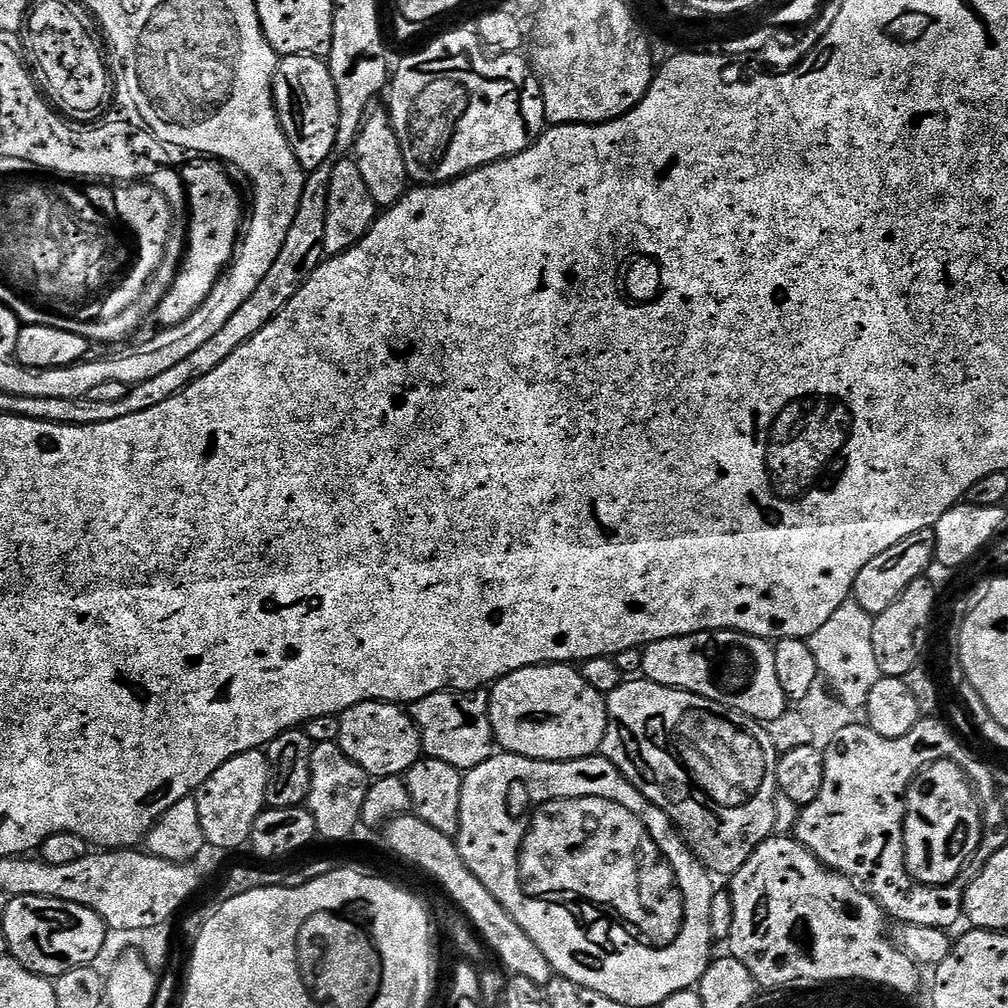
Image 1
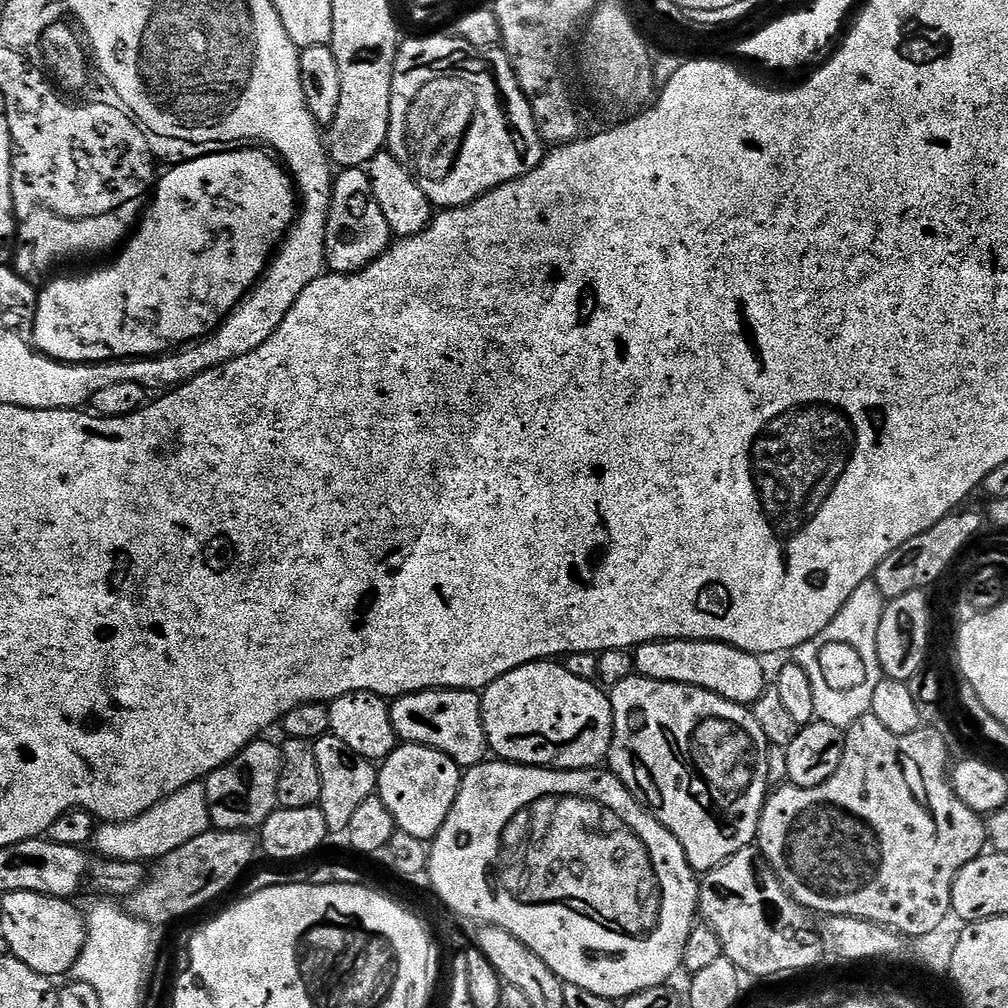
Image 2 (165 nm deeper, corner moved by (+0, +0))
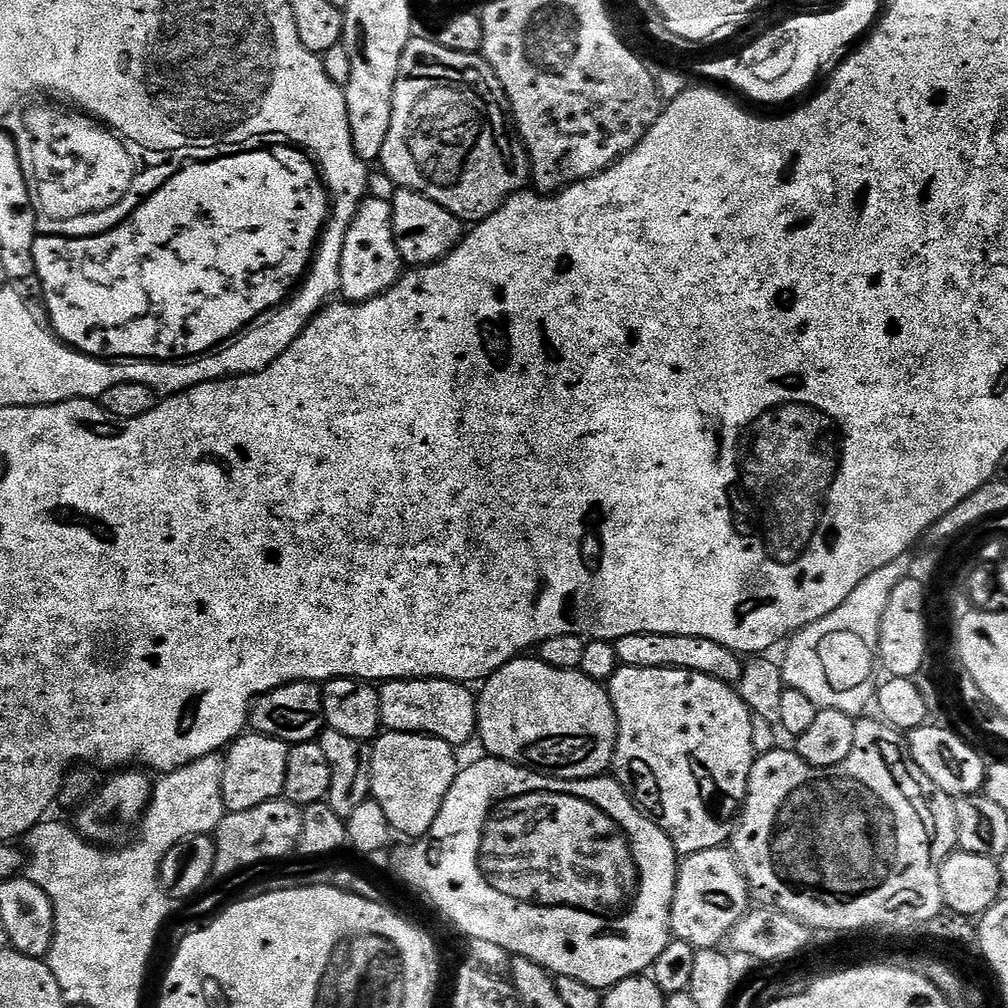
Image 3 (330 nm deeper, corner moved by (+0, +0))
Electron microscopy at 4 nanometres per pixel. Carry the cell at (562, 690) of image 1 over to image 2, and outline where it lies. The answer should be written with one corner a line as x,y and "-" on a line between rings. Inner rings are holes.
537,660
535,664
510,670
489,688
483,689
480,709
491,755
509,764
577,772
579,768
601,767
607,761
612,745
612,701
609,693
599,683
570,674
563,663

